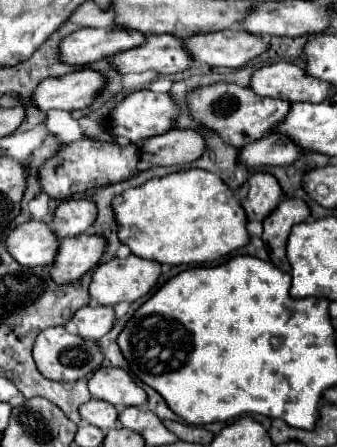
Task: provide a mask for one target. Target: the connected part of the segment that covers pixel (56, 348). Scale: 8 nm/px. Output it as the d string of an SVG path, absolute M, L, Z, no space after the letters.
M51 326L45 328L35 342L33 358L39 366L39 372L55 382L77 382L79 378L85 378L93 374L103 364L103 352L95 342L87 342L77 334L69 334L65 326Z

